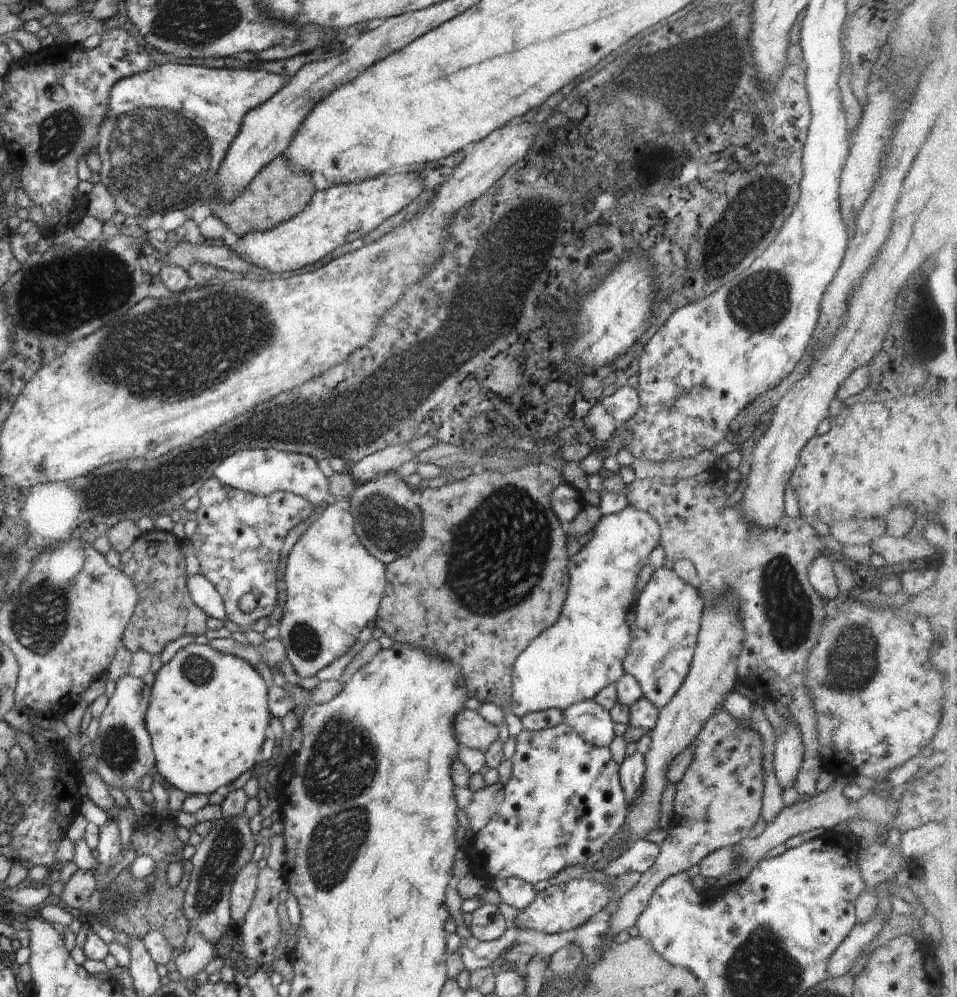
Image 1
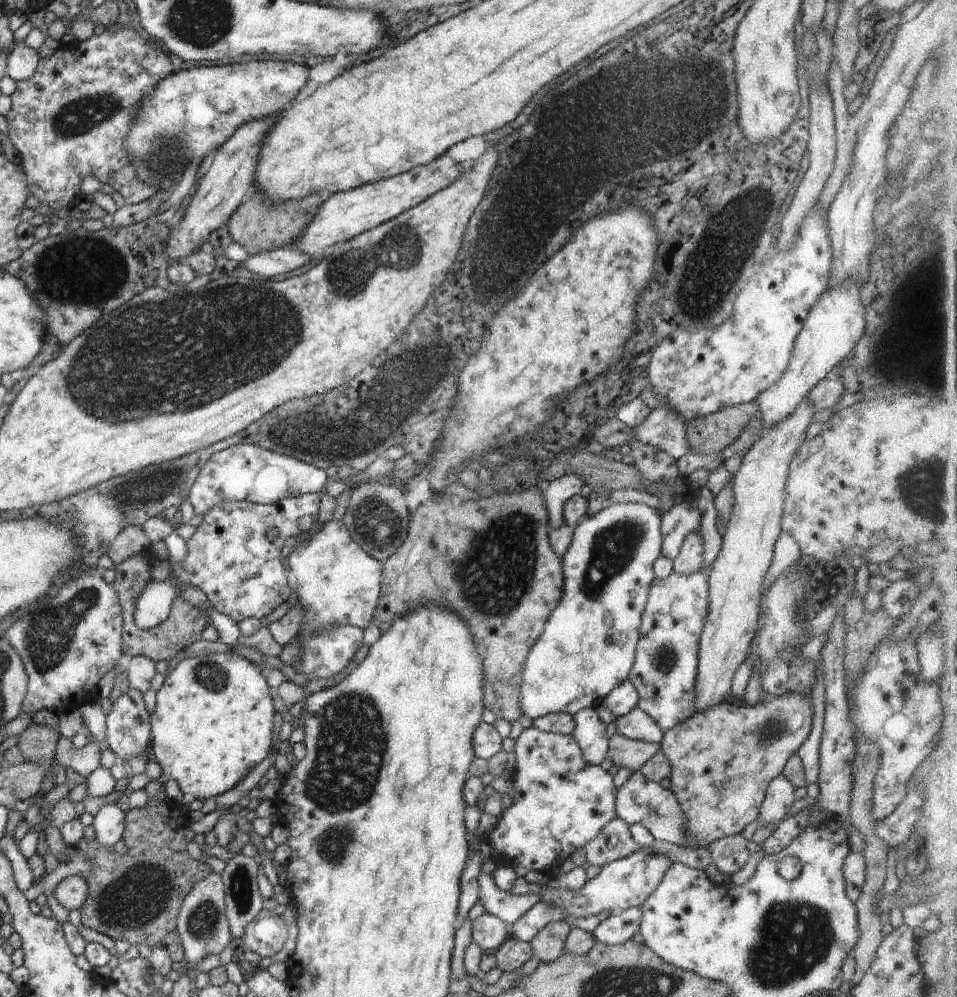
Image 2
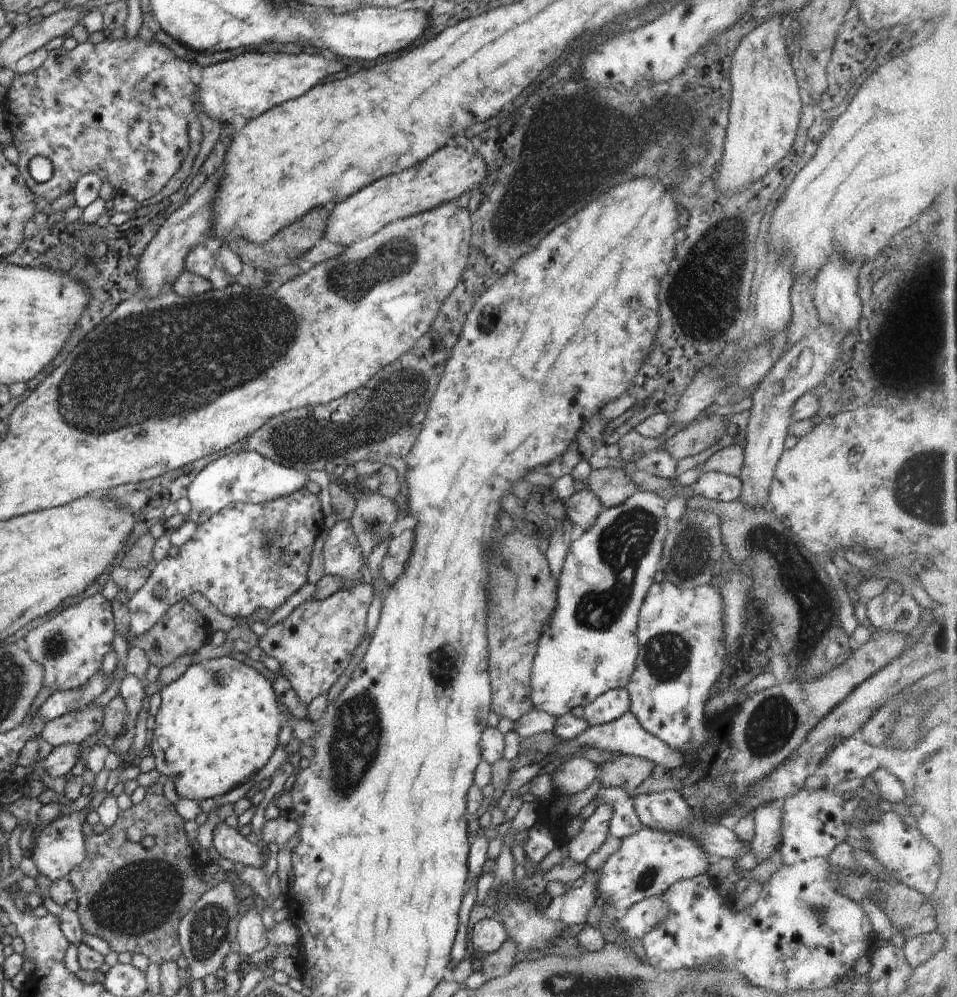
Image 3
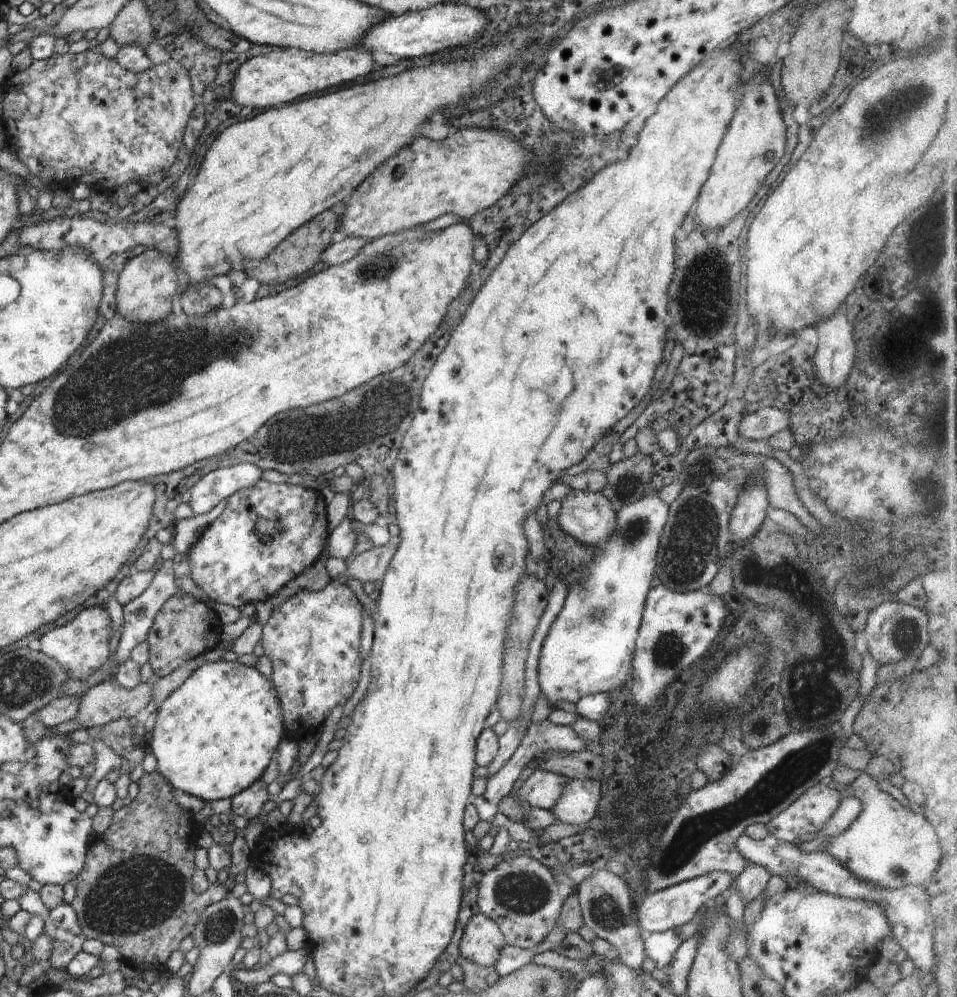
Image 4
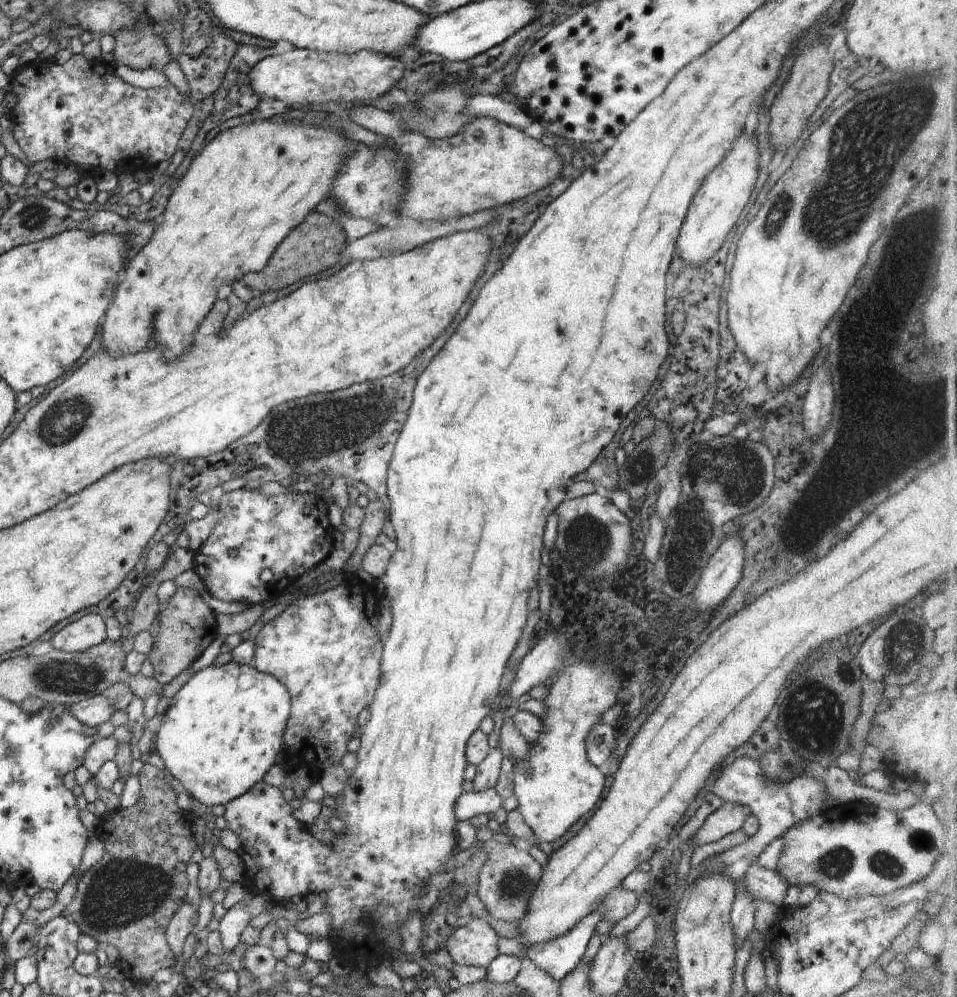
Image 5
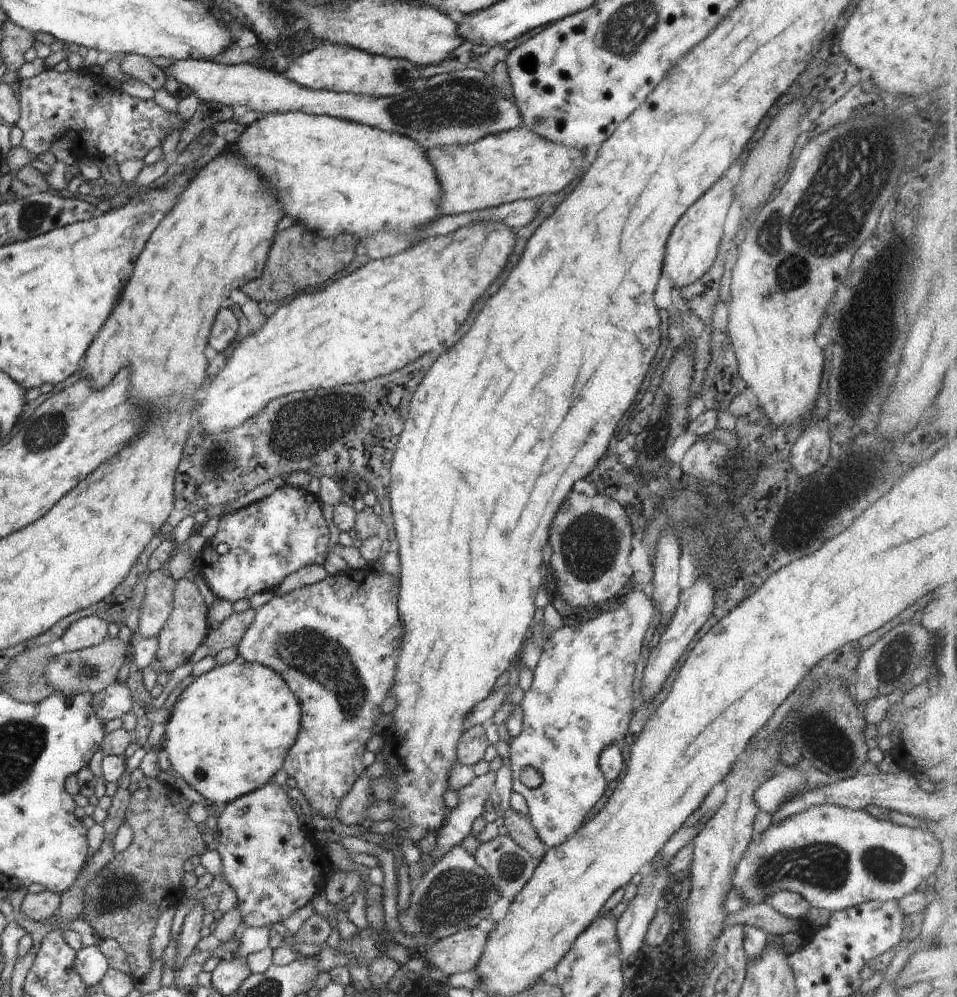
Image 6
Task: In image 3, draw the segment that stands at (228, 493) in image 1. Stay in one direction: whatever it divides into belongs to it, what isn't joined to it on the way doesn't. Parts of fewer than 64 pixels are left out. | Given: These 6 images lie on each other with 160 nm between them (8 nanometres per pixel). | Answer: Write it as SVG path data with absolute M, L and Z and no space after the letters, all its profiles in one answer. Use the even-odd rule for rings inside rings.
M305 486L286 496L260 504L241 502L228 504L201 524L193 538L179 548L175 557L167 556L157 561L146 584L129 598L130 636L134 638L149 632L165 618L168 608L188 598L191 592L200 592L222 614L234 619L240 616L248 617L258 608L274 610L281 606L292 594L309 582L307 570L311 563L312 545L323 532L324 519L318 495L308 491ZM156 584L165 584L167 587L166 596L162 600L157 600L153 596Z

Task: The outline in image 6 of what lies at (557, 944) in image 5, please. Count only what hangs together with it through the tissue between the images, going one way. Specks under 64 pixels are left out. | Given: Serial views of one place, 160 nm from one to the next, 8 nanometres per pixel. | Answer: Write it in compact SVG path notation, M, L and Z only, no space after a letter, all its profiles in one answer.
M814 767L800 771L794 768L783 768L781 773L778 772L771 780L758 786L758 790L754 792L754 802L759 811L774 814L774 810L778 810L790 796L796 796L798 792L810 788L824 786L831 781L824 772Z

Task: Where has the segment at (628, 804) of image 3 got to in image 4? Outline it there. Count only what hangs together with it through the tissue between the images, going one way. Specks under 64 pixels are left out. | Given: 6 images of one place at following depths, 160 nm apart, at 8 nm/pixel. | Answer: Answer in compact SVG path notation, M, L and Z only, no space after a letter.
M568 779L562 794L551 808L556 824L582 825L594 819L600 806L600 782L592 779Z

